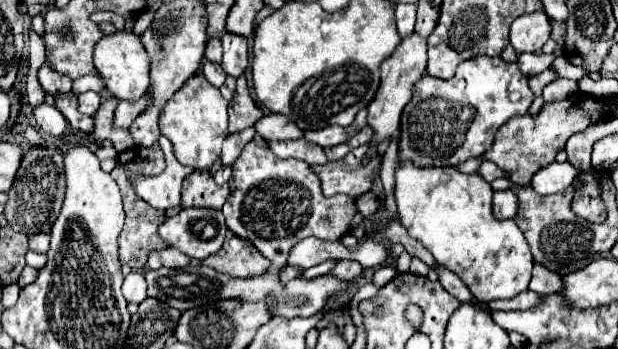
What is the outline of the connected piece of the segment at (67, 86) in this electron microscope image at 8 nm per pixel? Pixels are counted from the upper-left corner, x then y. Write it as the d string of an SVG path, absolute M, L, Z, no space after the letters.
M41 66L37 72L37 78L45 96L55 96L57 92L59 94L71 92L71 80L63 78L61 74L55 74L55 70L51 70L49 66Z

